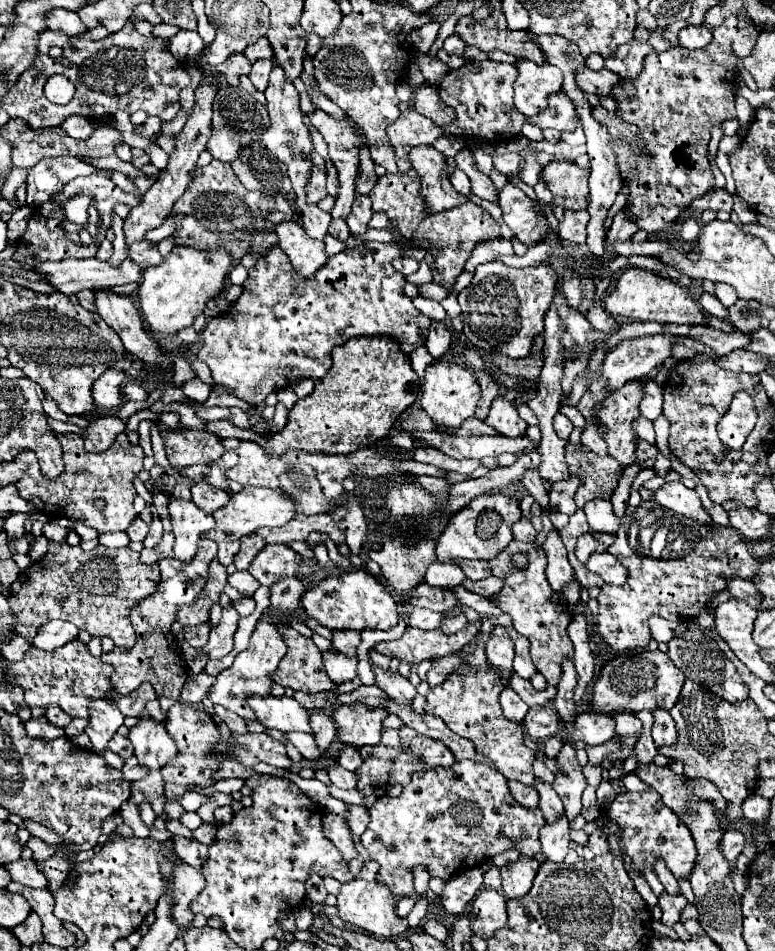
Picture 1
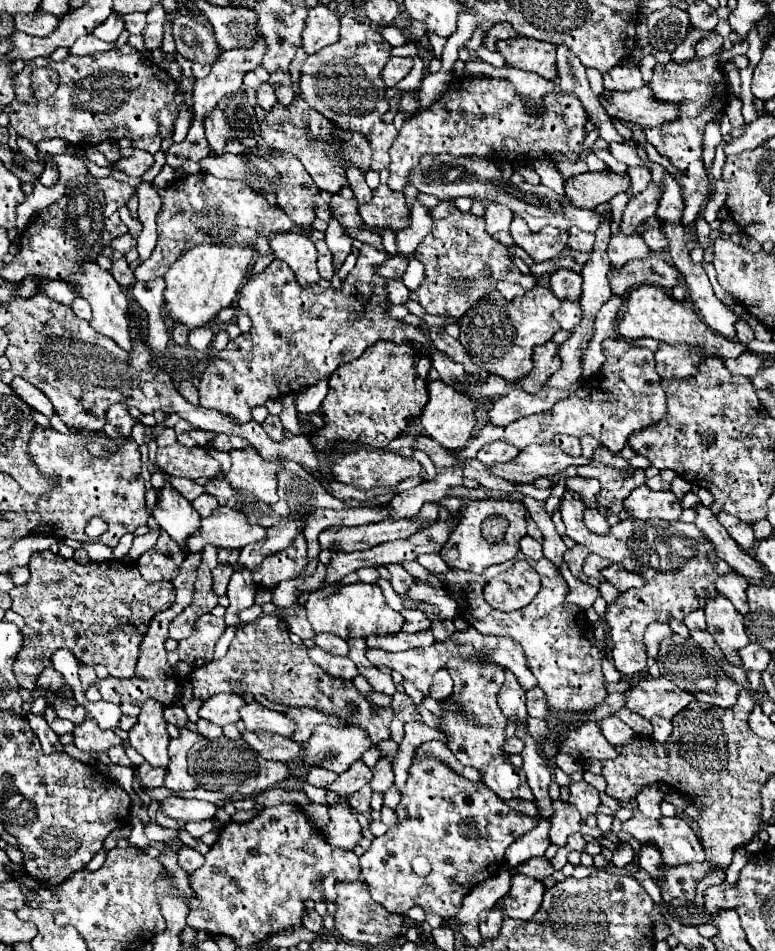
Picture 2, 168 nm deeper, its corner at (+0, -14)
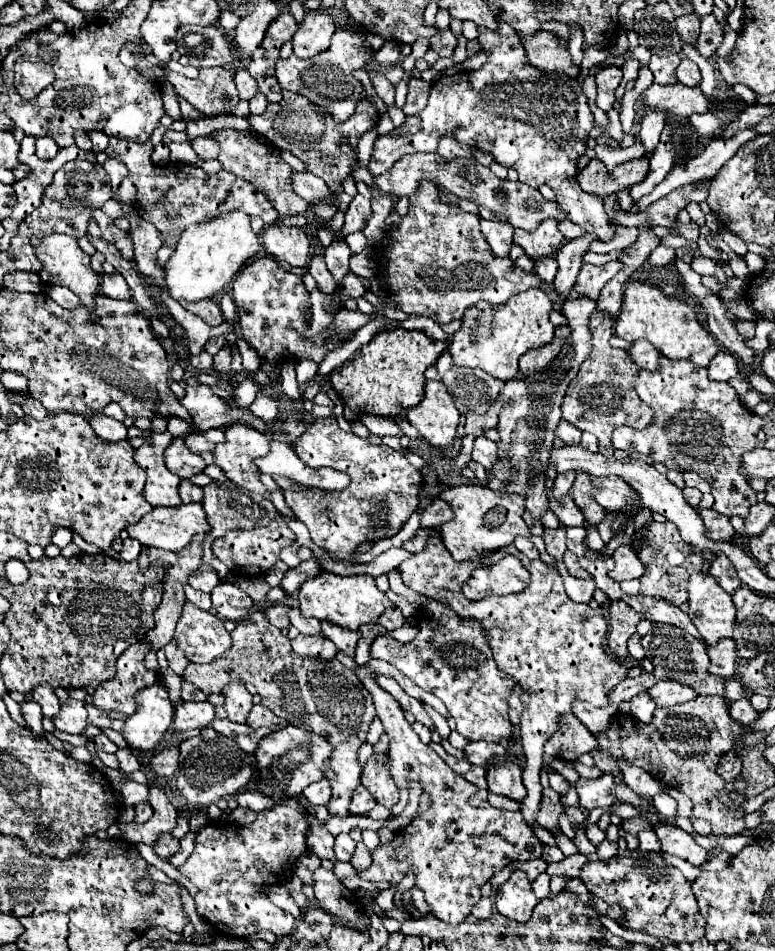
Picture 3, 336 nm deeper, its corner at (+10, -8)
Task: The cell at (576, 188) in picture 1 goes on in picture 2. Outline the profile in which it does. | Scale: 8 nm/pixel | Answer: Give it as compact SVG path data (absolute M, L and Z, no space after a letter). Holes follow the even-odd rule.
M611 171L583 173L565 181L567 197L575 207L595 209L601 203L609 203L617 193L631 193L629 175L617 175Z

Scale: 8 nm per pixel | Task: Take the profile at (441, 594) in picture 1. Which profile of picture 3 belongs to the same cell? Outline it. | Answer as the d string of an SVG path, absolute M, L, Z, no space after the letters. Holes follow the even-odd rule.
M389 609L387 613L383 613L383 615L381 615L379 623L381 623L385 629L393 631L393 629L399 629L399 627L405 623L405 617L403 617L401 609Z

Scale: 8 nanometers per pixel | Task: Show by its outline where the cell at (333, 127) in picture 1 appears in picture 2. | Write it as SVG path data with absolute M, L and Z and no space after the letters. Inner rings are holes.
M331 219L325 235L327 235L325 241L329 245L329 251L333 253L333 265L341 267L347 255L353 251L353 239L345 235L345 229L341 223L337 223L337 219Z

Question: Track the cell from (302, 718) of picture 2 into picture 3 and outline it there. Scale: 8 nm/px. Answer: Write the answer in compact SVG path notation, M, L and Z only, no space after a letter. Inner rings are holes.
M253 705L253 711L249 713L249 721L247 721L247 725L251 727L267 727L271 731L281 729L285 723L287 721L283 721L281 717L277 717L273 711L265 709L263 705Z

